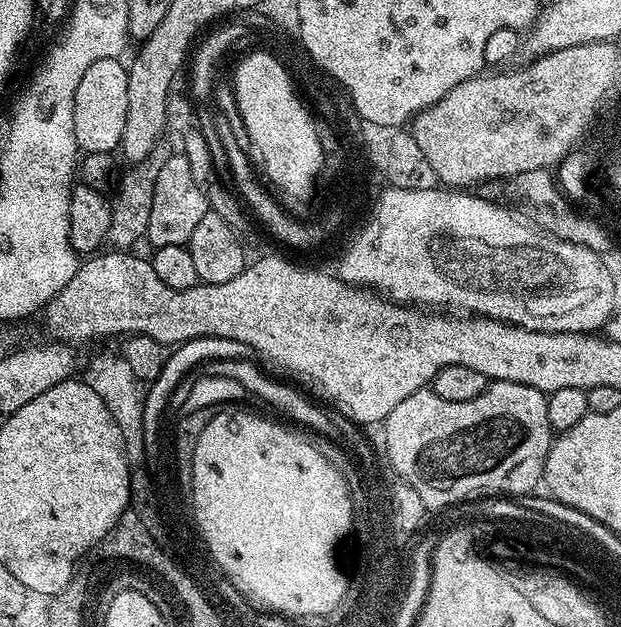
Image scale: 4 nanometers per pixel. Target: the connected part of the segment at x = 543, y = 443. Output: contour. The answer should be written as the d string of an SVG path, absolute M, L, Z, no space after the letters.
M495 380L490 383L488 388L483 390L483 394L479 394L479 398L471 398L471 402L447 402L447 398L439 398L439 394L435 394L432 390L422 390L411 394L407 398L403 398L403 402L399 402L399 406L395 406L395 410L391 410L391 414L387 414L387 418L383 421L383 429L385 428L385 452L389 455L388 467L402 481L410 484L419 494L425 503L426 509L445 508L448 504L457 504L460 500L465 502L482 501L486 498L520 498L528 496L534 491L536 484L542 483L545 474L545 459L549 453L549 445L555 439L555 433L549 426L549 418L547 416L548 395L539 390L535 390L531 386L523 386L519 382L507 382L506 380Z

